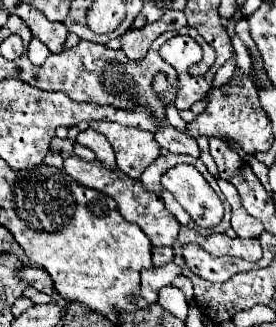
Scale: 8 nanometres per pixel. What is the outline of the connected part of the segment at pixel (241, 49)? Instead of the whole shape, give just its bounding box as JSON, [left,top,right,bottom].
[231,35,252,75]

